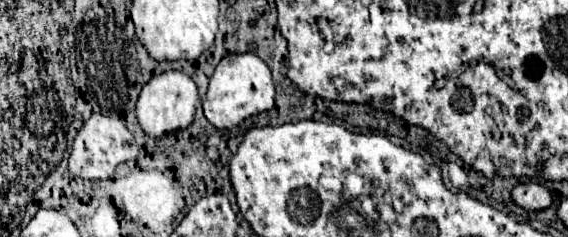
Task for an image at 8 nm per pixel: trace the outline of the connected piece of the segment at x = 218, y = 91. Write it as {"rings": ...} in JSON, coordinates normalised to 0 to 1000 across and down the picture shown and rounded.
{"rings":[[[410,224],[389,249],[375,325],[368,333],[368,384],[357,418],[357,468],[368,519],[382,544],[410,544],[442,485],[477,468],[484,451],[484,359],[477,291],[445,224]]]}

